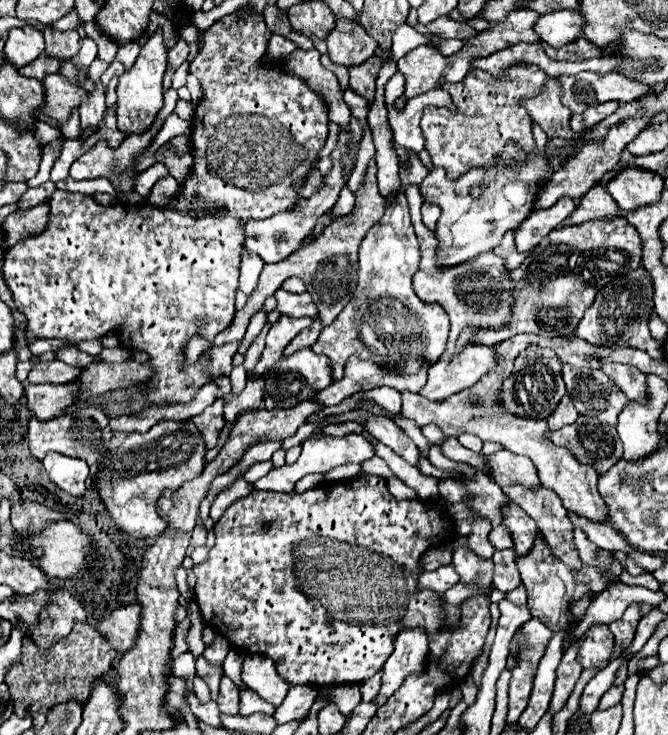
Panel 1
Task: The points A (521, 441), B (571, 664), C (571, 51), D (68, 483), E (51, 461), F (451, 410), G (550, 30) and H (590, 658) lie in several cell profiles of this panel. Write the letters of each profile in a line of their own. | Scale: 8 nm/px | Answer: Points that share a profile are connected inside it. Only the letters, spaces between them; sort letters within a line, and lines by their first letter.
A F
B
C
D E
G
H

